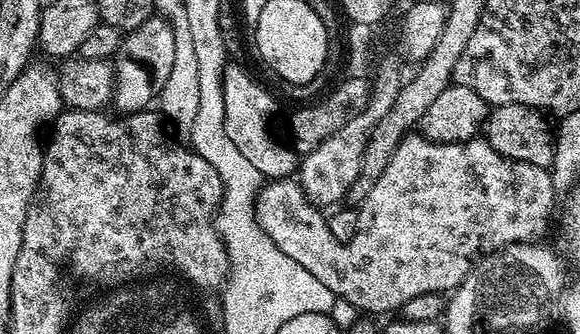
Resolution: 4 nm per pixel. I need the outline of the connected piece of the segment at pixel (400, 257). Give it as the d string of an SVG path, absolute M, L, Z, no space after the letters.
M412 133L400 141L389 165L385 165L385 173L381 173L381 177L377 177L377 185L373 185L373 189L369 189L369 193L362 203L358 204L357 233L347 243L337 241L337 237L333 237L333 233L329 233L329 225L324 212L309 202L306 195L303 194L303 186L295 177L264 182L259 189L259 196L255 199L255 216L261 229L265 229L265 233L273 241L273 245L277 245L277 249L281 249L281 253L293 257L293 261L297 261L297 265L309 269L309 273L313 273L313 277L317 277L317 281L321 281L321 285L326 285L333 292L336 300L343 302L344 299L349 306L356 307L361 311L359 313L370 313L375 316L383 315L386 311L398 312L409 301L413 301L413 297L418 297L421 293L450 293L454 291L462 283L464 277L470 273L474 264L478 263L483 256L500 251L502 247L508 247L514 243L542 240L539 238L547 231L547 222L551 219L555 198L557 198L557 192L548 168L529 165L525 161L506 159L482 137L476 137L464 143L438 143L429 141L421 134Z

